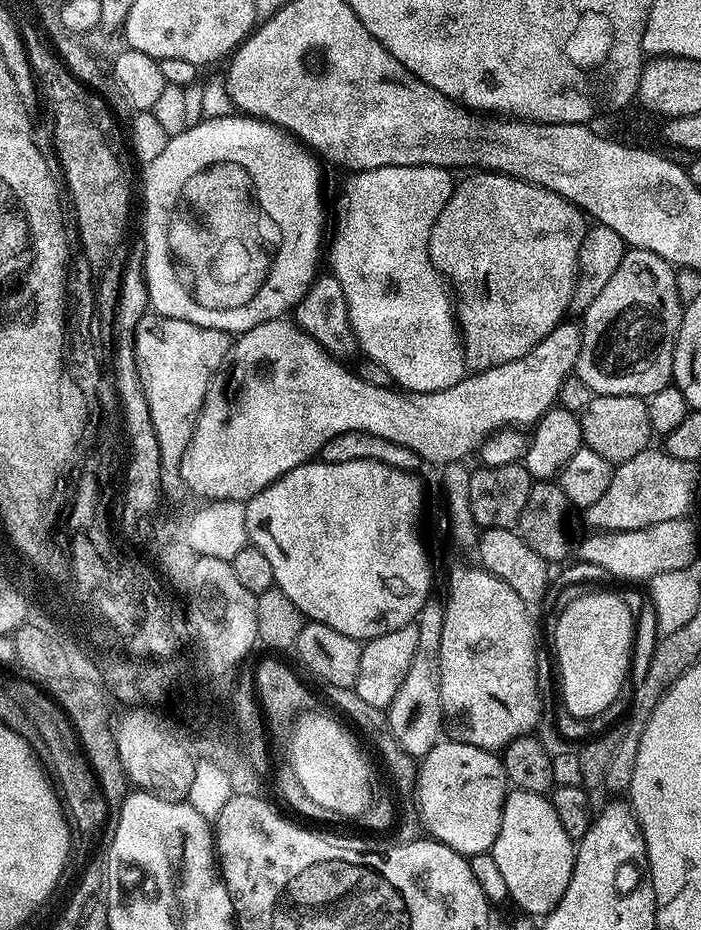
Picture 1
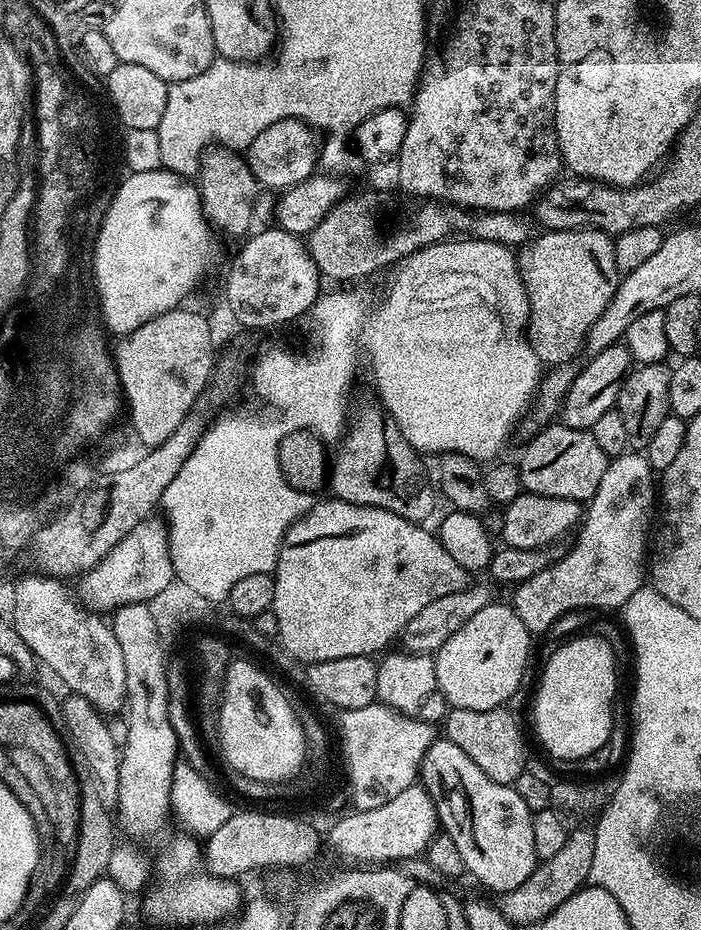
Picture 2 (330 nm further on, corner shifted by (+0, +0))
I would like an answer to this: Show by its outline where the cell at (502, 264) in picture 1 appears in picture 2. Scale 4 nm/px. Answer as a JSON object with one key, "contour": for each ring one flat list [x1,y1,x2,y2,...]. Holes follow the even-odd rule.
{"contour":[[597,228,544,230,519,249,516,264,520,268,520,277,526,286,526,294,528,295,528,341,530,341,532,348,538,354,541,365,559,366,562,364,572,364,575,361,575,356,580,351,582,353,585,351,589,330,594,326,594,322,598,322,598,318,602,318,602,310,606,310,606,306,610,306,610,298,614,298,614,294,618,290,622,279,622,274,618,270,618,262,614,262,614,246,612,245,612,241,613,237,611,235,601,232]]}

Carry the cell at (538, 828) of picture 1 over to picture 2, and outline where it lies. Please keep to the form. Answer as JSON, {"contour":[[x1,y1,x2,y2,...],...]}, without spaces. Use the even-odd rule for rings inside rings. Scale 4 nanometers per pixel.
{"contour":[[446,738,433,739,420,763,420,776,422,787,432,795,443,835,454,838,462,853,465,873,495,894,512,892,522,886,538,861,534,850,533,812,513,785,486,778,486,774]]}

